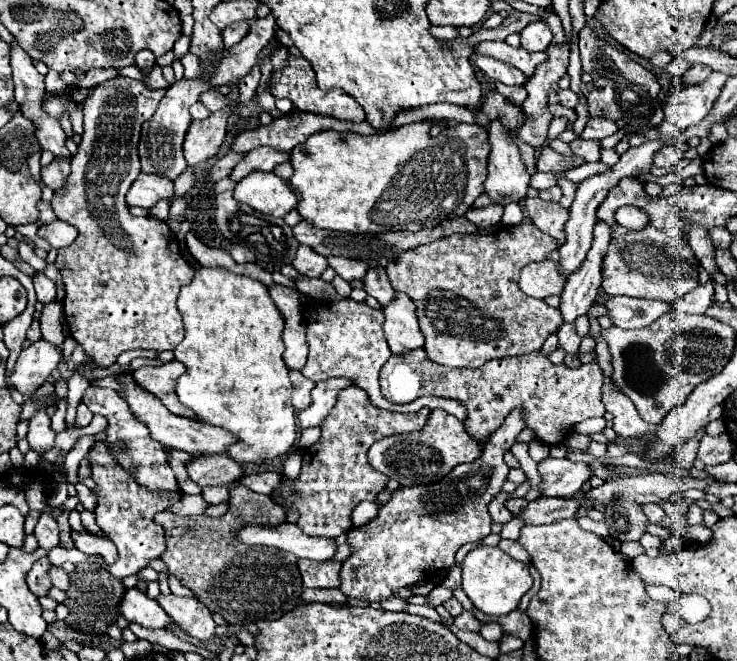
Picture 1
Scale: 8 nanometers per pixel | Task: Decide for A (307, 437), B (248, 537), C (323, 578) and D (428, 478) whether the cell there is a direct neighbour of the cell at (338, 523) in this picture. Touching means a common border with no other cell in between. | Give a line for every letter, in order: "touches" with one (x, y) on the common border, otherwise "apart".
A: touches (315, 441)
B: touches (312, 535)
C: apart
D: touches (390, 436)

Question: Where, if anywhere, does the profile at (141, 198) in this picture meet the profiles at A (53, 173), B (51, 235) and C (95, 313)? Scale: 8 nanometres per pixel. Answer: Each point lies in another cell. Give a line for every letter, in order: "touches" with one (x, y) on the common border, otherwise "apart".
A: apart
B: apart
C: touches (129, 189)

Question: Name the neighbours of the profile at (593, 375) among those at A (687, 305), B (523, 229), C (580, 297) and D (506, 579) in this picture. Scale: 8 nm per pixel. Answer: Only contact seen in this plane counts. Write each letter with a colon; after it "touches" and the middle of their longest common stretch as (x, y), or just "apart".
A: apart
B: touches (476, 366)
C: apart
D: apart

